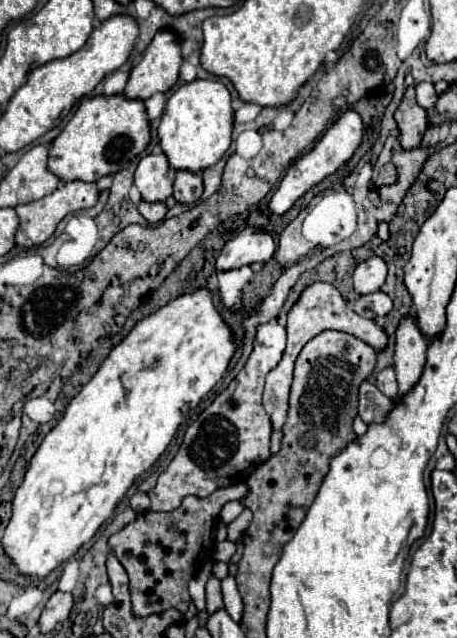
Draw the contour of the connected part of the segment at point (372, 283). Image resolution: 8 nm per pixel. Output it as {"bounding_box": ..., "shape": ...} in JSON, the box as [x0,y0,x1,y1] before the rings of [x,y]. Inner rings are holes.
{"bounding_box":[354,256,386,296],"shape":[[[378,256],[364,260],[354,270],[354,290],[360,296],[378,292],[384,280],[386,280],[386,264]]]}

